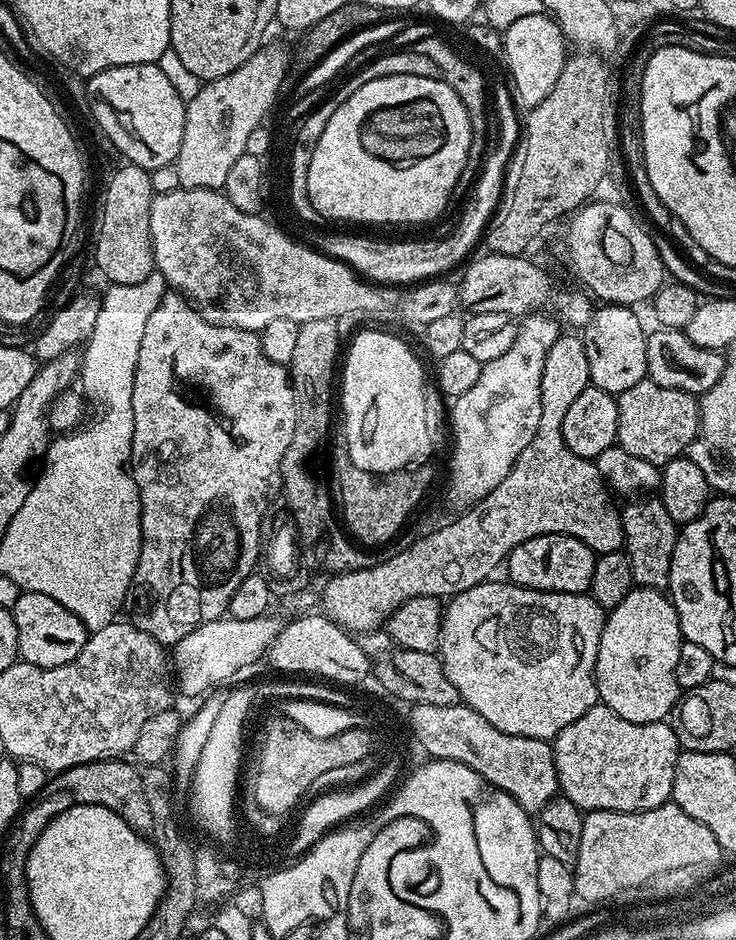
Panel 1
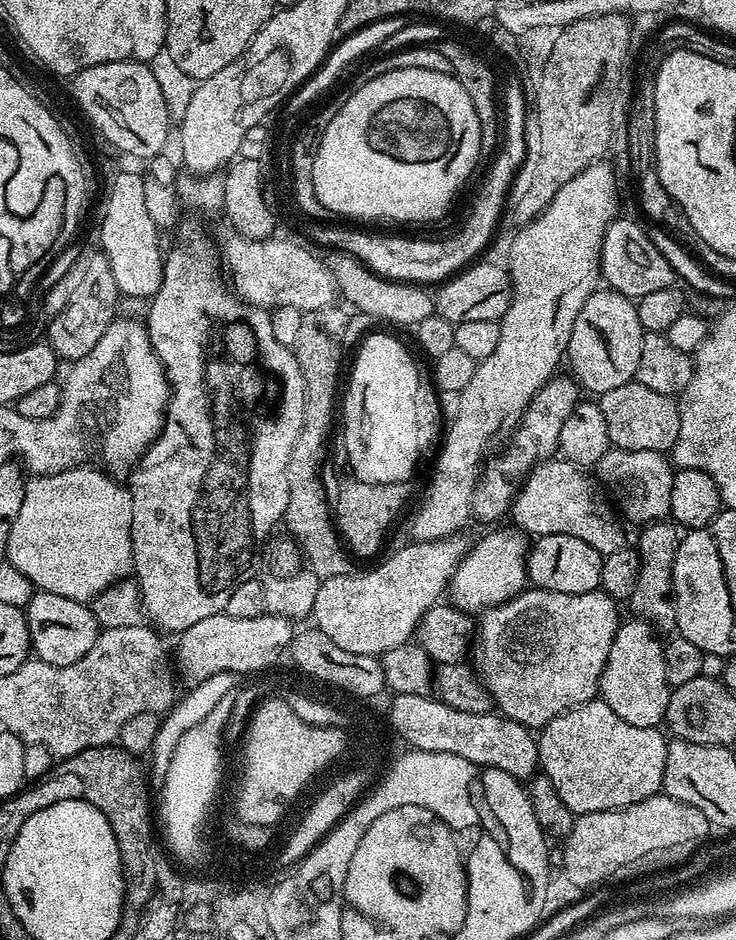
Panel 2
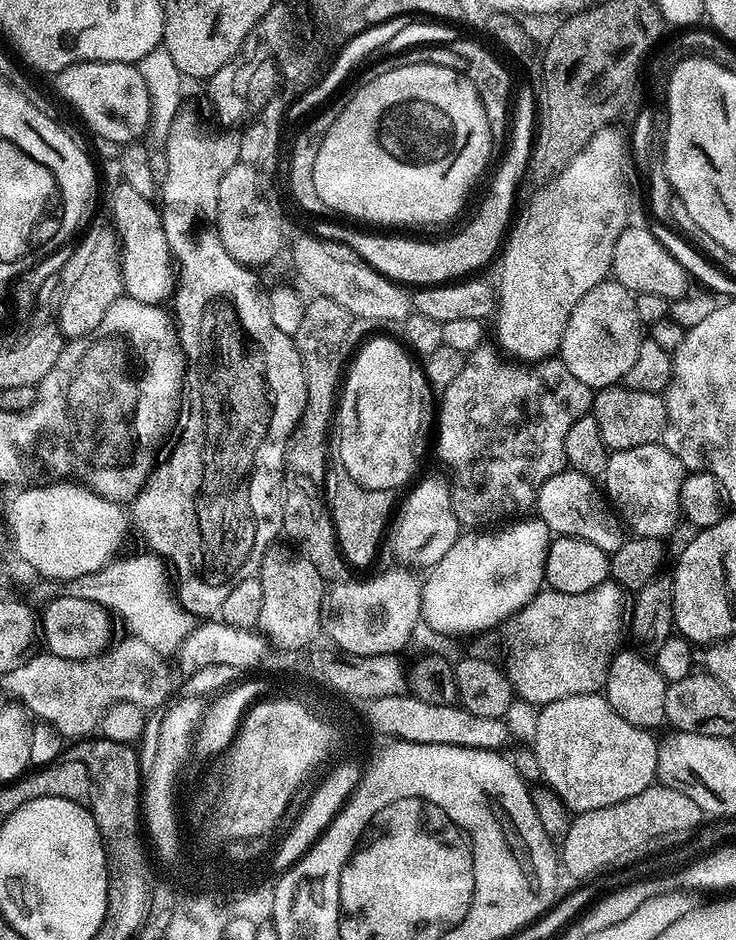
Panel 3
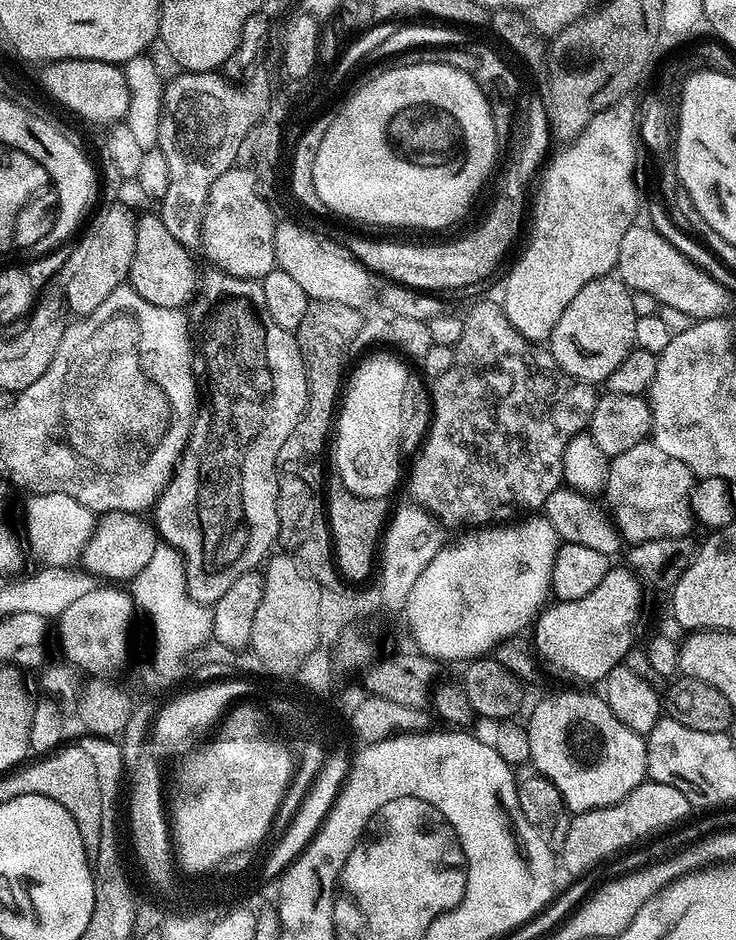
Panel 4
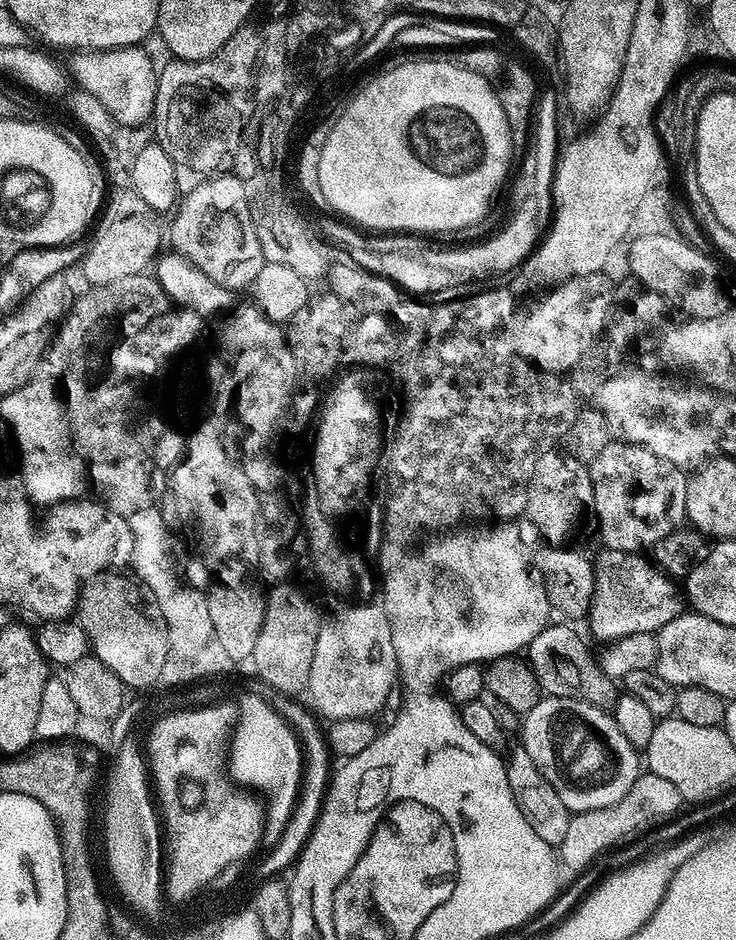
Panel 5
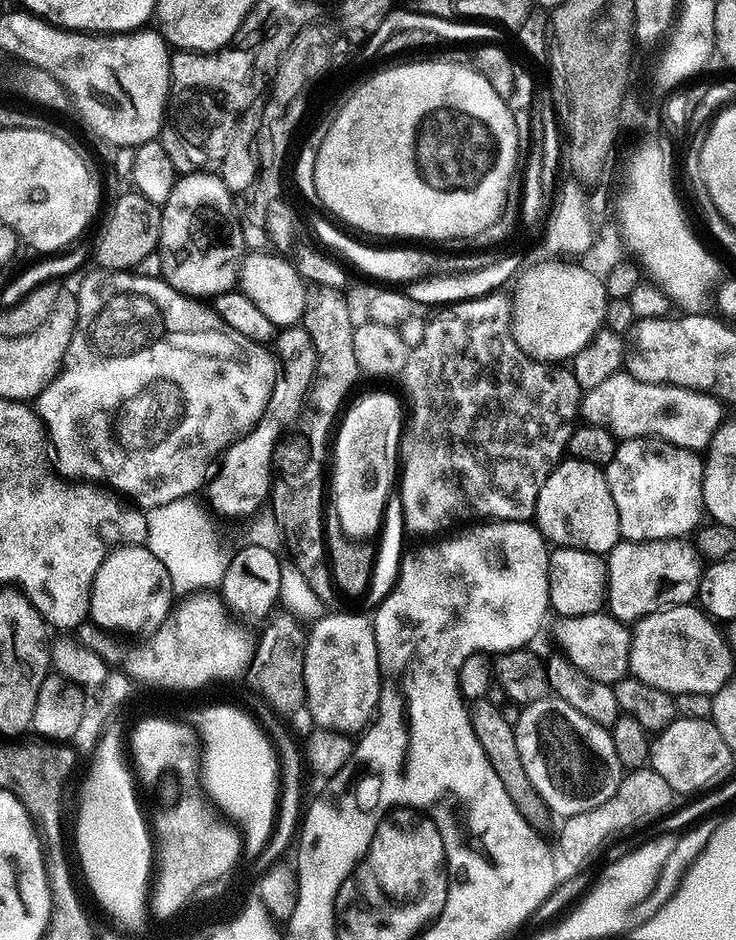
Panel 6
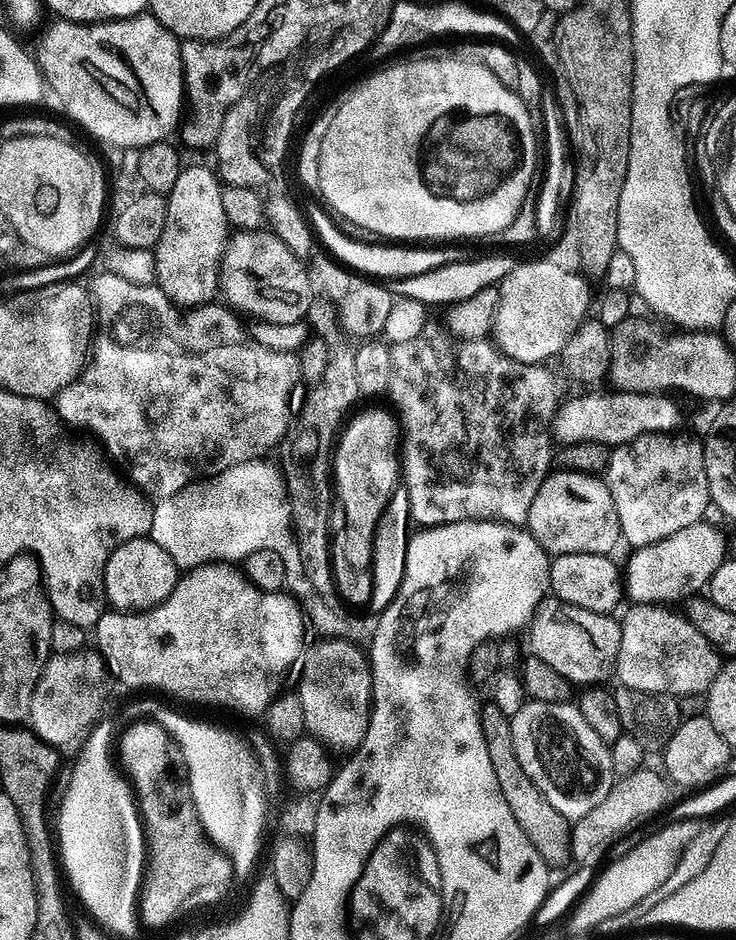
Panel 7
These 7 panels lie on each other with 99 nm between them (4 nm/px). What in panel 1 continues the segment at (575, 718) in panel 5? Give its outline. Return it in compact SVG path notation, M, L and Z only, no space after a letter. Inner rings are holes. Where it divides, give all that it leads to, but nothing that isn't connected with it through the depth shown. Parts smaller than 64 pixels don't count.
M596 703L582 718L570 722L551 741L554 766L562 796L588 812L645 812L669 803L674 790L674 772L681 754L675 727L671 723L639 724L626 722L605 704Z

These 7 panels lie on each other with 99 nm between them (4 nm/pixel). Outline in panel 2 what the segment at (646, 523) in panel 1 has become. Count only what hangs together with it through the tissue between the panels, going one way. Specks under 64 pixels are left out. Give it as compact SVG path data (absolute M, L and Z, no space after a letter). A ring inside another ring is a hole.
M662 519L654 524L643 525L639 532L640 570L630 597L631 615L645 620L657 634L675 633L676 598L672 595L672 575L674 574L674 558L678 554L678 546L682 539L681 529L675 523Z

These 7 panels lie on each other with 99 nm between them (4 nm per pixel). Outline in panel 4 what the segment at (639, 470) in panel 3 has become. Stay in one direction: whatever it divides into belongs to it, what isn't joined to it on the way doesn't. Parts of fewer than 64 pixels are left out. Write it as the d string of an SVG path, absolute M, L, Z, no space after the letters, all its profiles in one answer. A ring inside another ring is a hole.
M654 442L630 446L626 454L611 457L606 485L607 507L619 535L621 532L629 545L689 535L694 525L692 483L694 477L686 462L666 454L666 450Z

